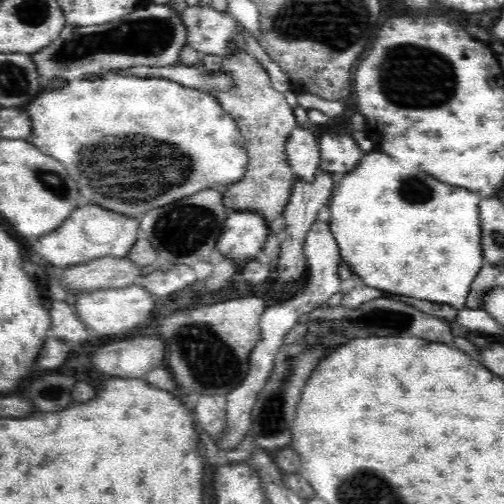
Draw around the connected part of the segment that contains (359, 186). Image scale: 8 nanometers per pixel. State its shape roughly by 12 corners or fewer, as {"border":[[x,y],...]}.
{"border":[[374,148],[329,227],[366,286],[465,307],[474,191]]}

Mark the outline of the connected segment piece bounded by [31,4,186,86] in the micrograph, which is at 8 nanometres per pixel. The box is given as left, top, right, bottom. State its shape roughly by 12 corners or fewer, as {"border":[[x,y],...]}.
{"border":[[154,4],[67,24],[31,59],[43,86],[181,60],[186,25]]}

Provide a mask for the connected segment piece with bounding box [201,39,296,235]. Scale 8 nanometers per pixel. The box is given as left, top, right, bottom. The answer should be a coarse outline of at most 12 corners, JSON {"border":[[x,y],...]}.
{"border":[[229,42],[203,54],[231,87],[213,96],[236,121],[246,172],[229,211],[258,211],[283,235],[296,179],[294,108],[253,55]]}

